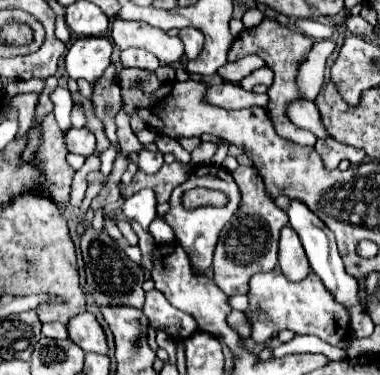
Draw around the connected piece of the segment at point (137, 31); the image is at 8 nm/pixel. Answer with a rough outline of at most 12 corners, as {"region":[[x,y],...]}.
{"region":[[115,20],[111,36],[125,48],[143,48],[161,64],[179,62],[183,42],[161,28]]}

